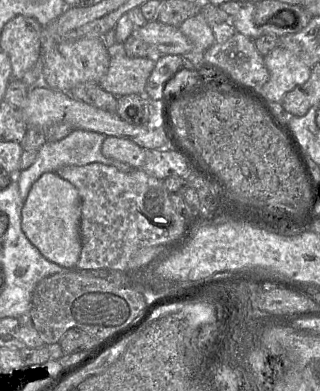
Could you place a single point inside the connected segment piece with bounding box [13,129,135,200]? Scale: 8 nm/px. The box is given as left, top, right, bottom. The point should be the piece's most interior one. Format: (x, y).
(81, 147)

